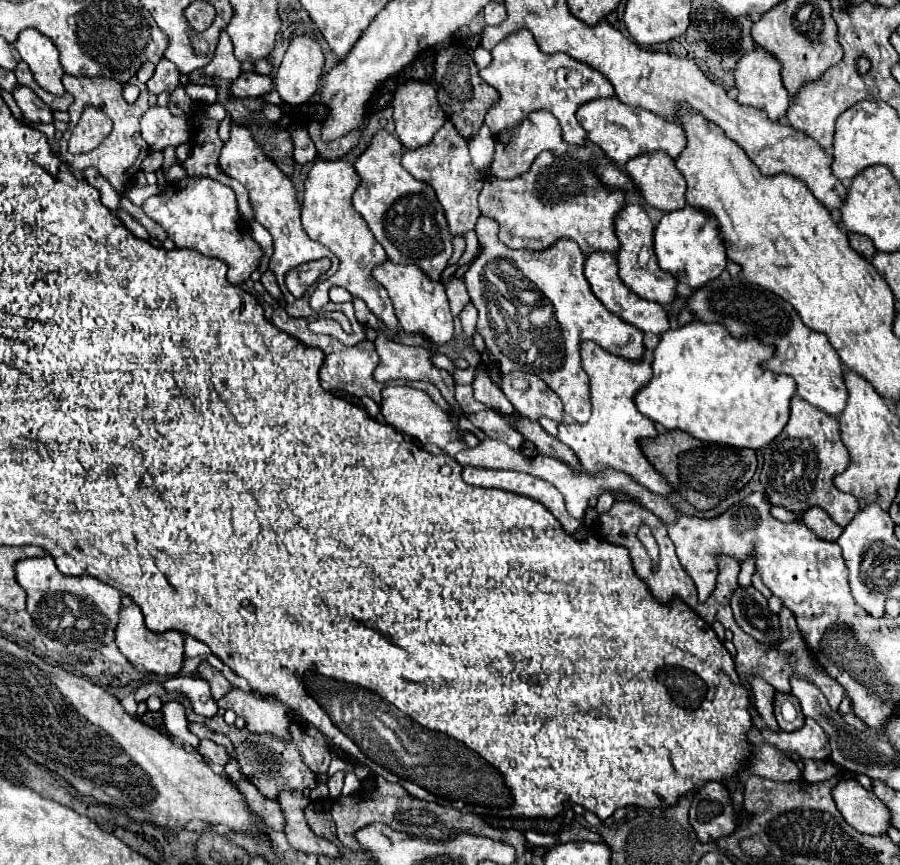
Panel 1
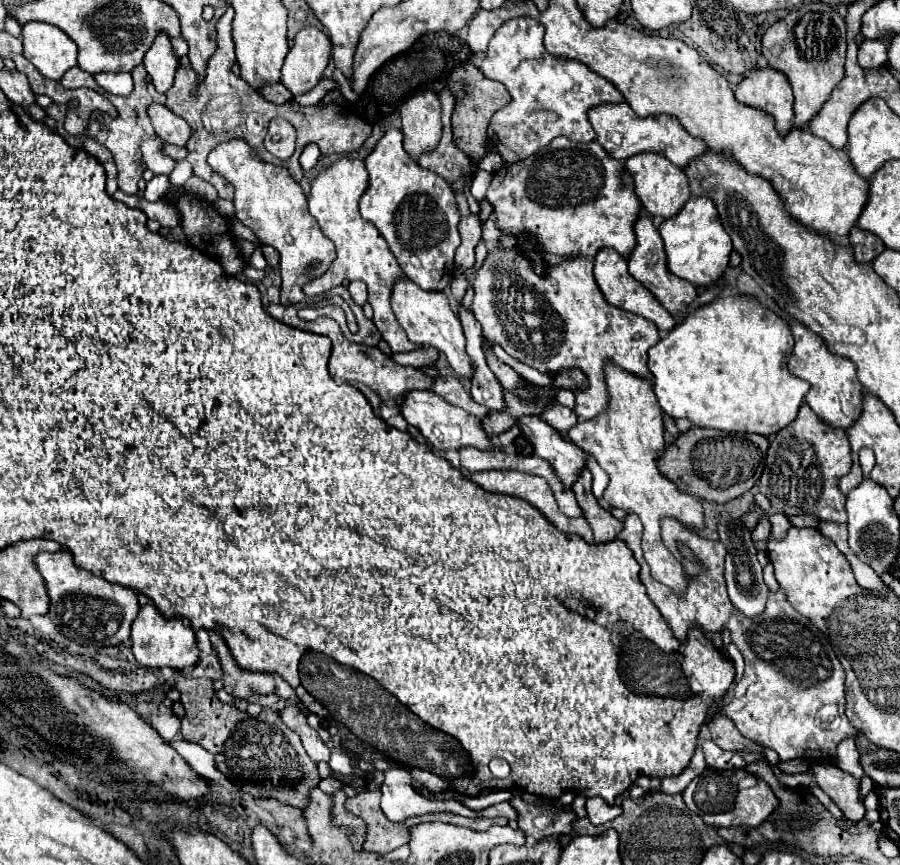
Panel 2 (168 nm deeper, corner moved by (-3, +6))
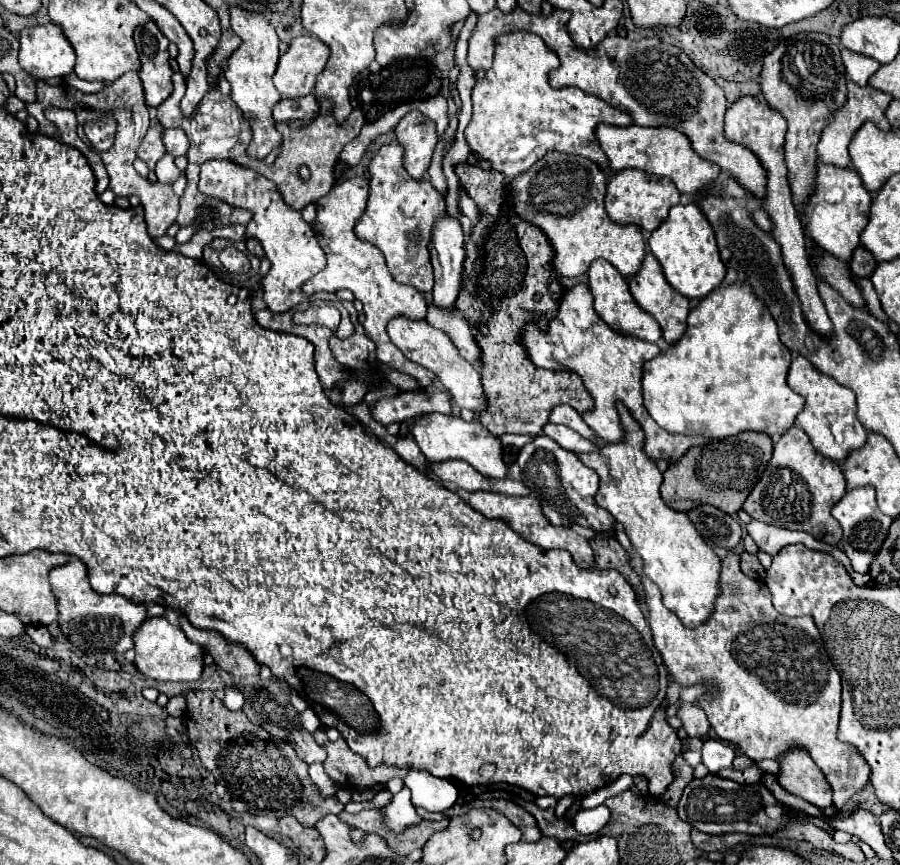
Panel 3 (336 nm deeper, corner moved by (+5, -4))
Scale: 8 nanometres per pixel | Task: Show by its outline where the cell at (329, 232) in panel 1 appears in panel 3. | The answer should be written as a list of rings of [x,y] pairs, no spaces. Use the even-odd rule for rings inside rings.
[[[353,176],[353,178],[349,178],[341,184],[335,184],[325,198],[317,200],[317,204],[315,204],[317,218],[313,222],[313,232],[319,240],[319,246],[327,254],[327,266],[317,276],[309,278],[301,286],[301,290],[307,296],[317,294],[317,292],[335,292],[335,290],[341,290],[341,288],[351,290],[353,296],[363,302],[363,310],[365,310],[365,316],[367,316],[367,322],[363,322],[363,328],[365,328],[367,336],[377,346],[377,360],[385,362],[387,366],[391,366],[399,372],[411,374],[425,388],[433,382],[433,374],[427,368],[421,368],[421,366],[409,362],[401,354],[401,350],[391,344],[385,326],[393,316],[399,316],[399,314],[409,316],[409,318],[425,318],[427,304],[425,304],[425,298],[419,290],[413,290],[413,286],[399,284],[391,278],[391,272],[385,264],[383,254],[373,244],[369,244],[365,240],[359,240],[355,236],[353,226],[355,226],[355,220],[365,210],[367,196],[369,196],[369,180],[361,178],[361,176]]]

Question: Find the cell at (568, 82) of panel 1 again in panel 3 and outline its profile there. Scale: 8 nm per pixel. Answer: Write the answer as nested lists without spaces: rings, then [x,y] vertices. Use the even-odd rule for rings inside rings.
[[[509,32],[495,38],[495,60],[493,66],[487,70],[483,80],[477,80],[473,86],[473,120],[469,122],[465,130],[467,144],[471,152],[479,154],[481,158],[491,162],[491,168],[505,174],[507,178],[515,178],[521,172],[529,170],[537,160],[545,156],[547,150],[555,148],[559,152],[567,154],[579,154],[585,156],[601,166],[603,172],[607,172],[605,156],[599,148],[599,142],[595,138],[597,124],[613,124],[613,126],[629,126],[633,120],[621,112],[619,108],[609,106],[597,96],[591,96],[583,92],[581,88],[567,86],[561,90],[555,90],[549,84],[549,70],[559,66],[559,58],[553,50],[545,46],[545,42],[531,32]]]

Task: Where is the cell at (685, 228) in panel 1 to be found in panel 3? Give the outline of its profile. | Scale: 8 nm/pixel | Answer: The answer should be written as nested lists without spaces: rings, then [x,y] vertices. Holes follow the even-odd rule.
[[[695,204],[673,206],[667,220],[651,234],[649,248],[657,256],[667,282],[687,298],[707,296],[725,278],[725,264],[719,258],[713,228]]]

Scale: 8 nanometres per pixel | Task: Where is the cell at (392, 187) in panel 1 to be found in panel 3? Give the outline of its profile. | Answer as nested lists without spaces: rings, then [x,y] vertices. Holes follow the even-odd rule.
[[[393,142],[381,146],[369,164],[369,200],[363,216],[355,224],[361,240],[375,244],[387,260],[393,278],[401,284],[415,286],[419,292],[433,290],[433,266],[429,262],[427,244],[433,238],[437,218],[445,216],[445,196],[439,194],[429,180],[415,180],[401,164],[403,148]]]

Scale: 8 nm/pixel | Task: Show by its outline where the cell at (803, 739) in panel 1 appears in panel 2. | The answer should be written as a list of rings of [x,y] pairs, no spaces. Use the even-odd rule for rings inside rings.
[[[627,514],[623,520],[623,532],[617,538],[633,550],[633,556],[641,566],[641,582],[645,584],[651,602],[659,608],[681,644],[687,642],[689,628],[693,626],[711,634],[719,634],[725,628],[729,630],[731,642],[745,658],[745,674],[735,686],[733,702],[723,704],[719,712],[731,718],[745,738],[775,750],[781,760],[833,760],[837,744],[845,738],[857,738],[857,730],[849,726],[845,716],[845,670],[827,636],[821,634],[809,618],[793,610],[793,606],[785,600],[783,590],[769,590],[763,616],[743,616],[727,596],[723,578],[725,546],[685,530],[673,518],[663,518],[661,534],[665,546],[683,564],[685,572],[693,576],[685,596],[677,596],[671,588],[653,580],[649,574],[649,564],[645,562],[641,550],[641,522],[637,516]],[[679,542],[695,552],[697,562],[685,560],[685,556],[681,556],[677,548]]]

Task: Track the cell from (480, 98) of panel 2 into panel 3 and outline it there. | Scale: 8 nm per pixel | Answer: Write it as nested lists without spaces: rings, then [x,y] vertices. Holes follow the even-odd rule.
[[[463,162],[455,166],[455,174],[459,176],[461,188],[479,204],[481,208],[481,218],[475,224],[475,230],[465,246],[467,258],[463,266],[463,278],[461,278],[461,298],[457,300],[457,308],[463,310],[465,318],[469,324],[477,324],[479,320],[489,322],[489,336],[481,338],[477,336],[477,344],[483,350],[485,366],[483,366],[483,390],[487,398],[487,408],[479,414],[481,424],[495,436],[503,436],[507,432],[513,434],[527,434],[527,436],[537,436],[543,426],[549,420],[549,414],[555,406],[559,404],[569,404],[573,406],[579,414],[587,412],[593,408],[593,400],[589,392],[585,390],[581,378],[573,372],[551,372],[551,370],[537,370],[529,358],[525,358],[525,350],[521,350],[519,336],[521,328],[529,318],[537,318],[541,326],[553,318],[557,310],[557,302],[561,300],[563,288],[557,282],[557,274],[551,266],[551,254],[553,250],[549,248],[549,240],[541,230],[535,226],[529,226],[527,222],[521,222],[517,214],[513,214],[511,204],[505,198],[505,176],[497,174],[495,170],[483,170],[475,164]]]

